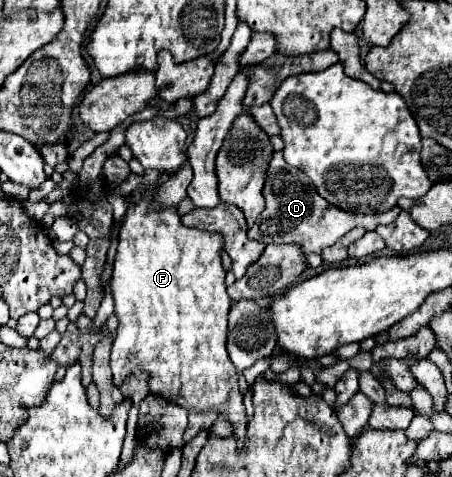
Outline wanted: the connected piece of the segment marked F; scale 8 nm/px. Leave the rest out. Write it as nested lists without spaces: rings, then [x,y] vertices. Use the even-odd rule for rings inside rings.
[[[150,191],[142,195],[142,201],[136,205],[128,203],[128,213],[124,217],[124,225],[120,229],[118,253],[114,259],[112,273],[112,297],[116,305],[116,315],[120,319],[110,367],[112,367],[112,383],[120,387],[134,371],[148,373],[148,389],[150,395],[162,397],[164,401],[176,403],[186,411],[216,411],[228,417],[232,425],[232,433],[238,439],[238,451],[242,451],[242,443],[246,439],[246,413],[242,403],[242,393],[238,389],[236,367],[228,359],[226,351],[226,333],[228,333],[228,311],[232,299],[226,293],[224,285],[224,269],[220,263],[222,237],[210,235],[200,229],[182,227],[180,215],[176,207],[170,211],[150,211]]]

